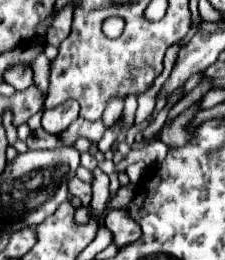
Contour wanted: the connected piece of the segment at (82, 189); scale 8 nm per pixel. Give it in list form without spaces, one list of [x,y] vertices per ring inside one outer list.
[[[79,178],[69,180],[69,192],[71,192],[73,196],[81,198],[85,206],[91,202],[91,184],[89,184],[89,182],[83,182],[83,180],[79,180]]]

